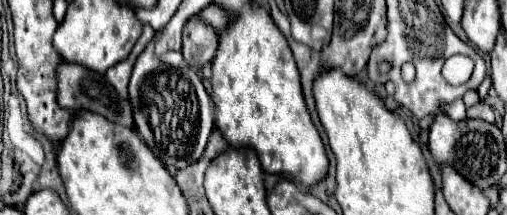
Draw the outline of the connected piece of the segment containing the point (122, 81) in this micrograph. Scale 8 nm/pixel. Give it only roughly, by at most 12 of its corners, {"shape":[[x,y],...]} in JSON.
{"shape":[[137,41],[125,61],[105,73],[107,81],[117,87],[121,97],[127,97],[135,59],[145,47]]}

